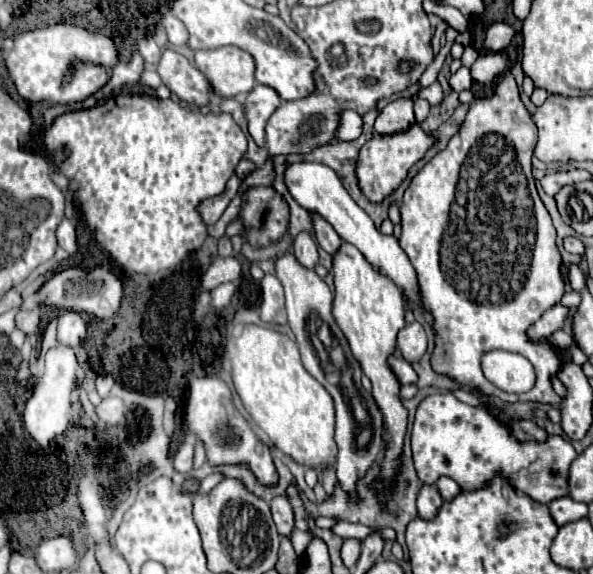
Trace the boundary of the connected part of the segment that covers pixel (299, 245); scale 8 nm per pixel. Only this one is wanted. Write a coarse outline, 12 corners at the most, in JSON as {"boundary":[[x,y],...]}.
{"boundary":[[310,232],[294,240],[294,254],[306,268],[318,264],[318,248]]}

